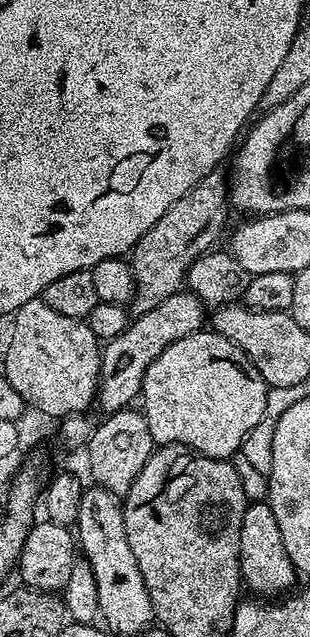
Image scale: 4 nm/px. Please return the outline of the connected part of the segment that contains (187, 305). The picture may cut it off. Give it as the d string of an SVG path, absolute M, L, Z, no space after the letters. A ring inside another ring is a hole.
M181 290L177 294L165 298L165 302L161 302L161 306L149 310L143 316L135 316L119 336L106 341L106 343L102 345L101 359L99 361L99 379L97 381L98 407L103 407L105 410L104 413L110 414L113 412L122 412L128 406L134 405L131 403L133 403L134 400L136 403L136 401L140 399L147 367L161 354L161 350L165 350L173 342L177 342L189 334L200 331L205 324L203 311L205 311L205 305L194 292Z

